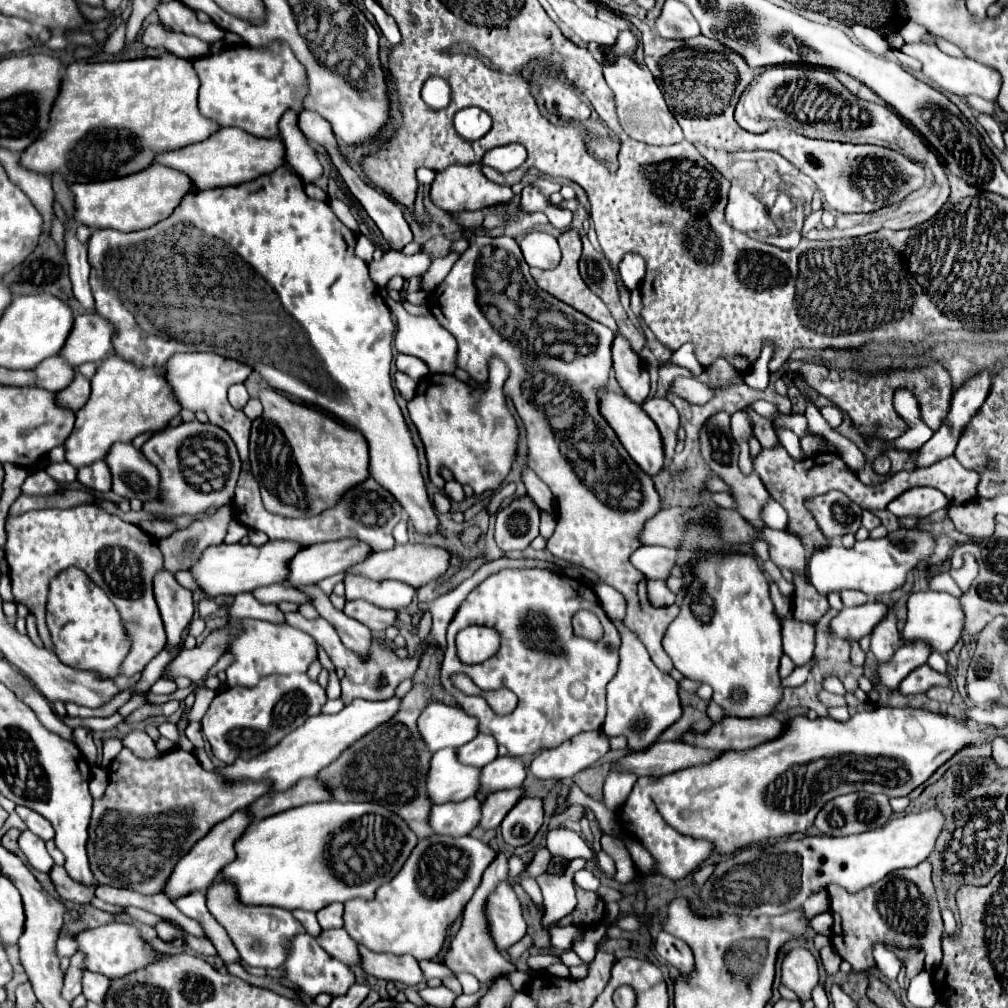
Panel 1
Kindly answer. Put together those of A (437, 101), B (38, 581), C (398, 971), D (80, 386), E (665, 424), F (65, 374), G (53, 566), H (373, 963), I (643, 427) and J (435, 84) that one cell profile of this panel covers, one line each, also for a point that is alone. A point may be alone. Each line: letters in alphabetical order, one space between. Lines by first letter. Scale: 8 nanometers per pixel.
A J
B G
C H
D
E
F
I

